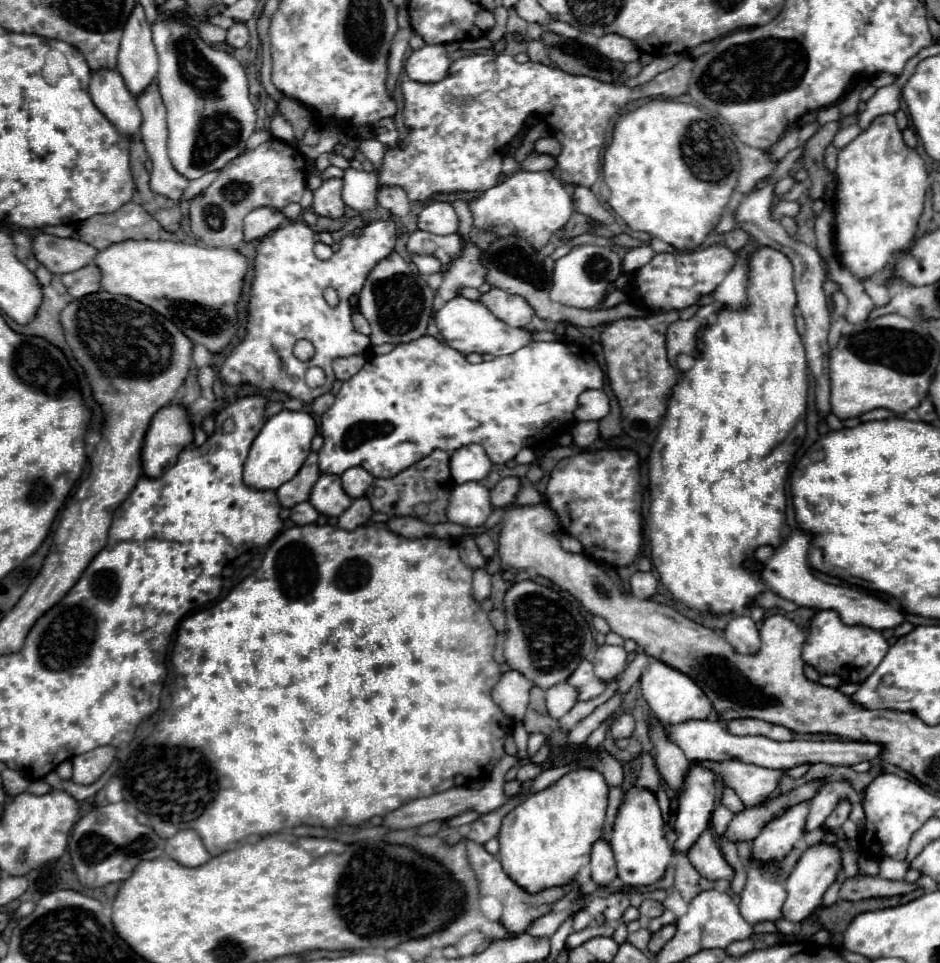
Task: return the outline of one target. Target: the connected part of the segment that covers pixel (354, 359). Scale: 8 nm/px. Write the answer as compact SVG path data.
M357 354L357 356L349 356L349 358L337 358L333 362L333 372L337 376L337 380L349 380L351 376L355 376L367 362L365 354Z

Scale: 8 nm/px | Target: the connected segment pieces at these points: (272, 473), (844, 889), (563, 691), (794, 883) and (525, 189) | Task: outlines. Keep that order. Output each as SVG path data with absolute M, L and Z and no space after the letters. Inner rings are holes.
M283 410L271 416L251 444L249 456L243 466L243 482L253 490L277 490L281 484L289 482L309 456L315 432L317 432L315 418L307 412Z
M857 876L845 880L839 890L839 896L845 900L865 900L865 898L887 898L887 896L901 896L913 892L917 886L905 880L893 882L885 878L873 876Z
M565 682L565 684L557 684L557 686L549 688L545 694L547 694L549 716L551 718L561 718L577 704L579 690L575 686L571 686L569 682Z
M817 842L813 846L809 846L797 866L793 868L793 872L789 874L789 878L785 880L785 890L787 890L787 900L785 900L785 918L791 922L801 922L805 920L819 904L823 894L827 892L827 888L837 880L839 870L843 868L843 860L841 860L841 848L835 842Z
M517 170L511 176L507 176L501 184L489 188L479 198L471 200L469 210L473 214L475 228L501 228L501 238L517 236L527 240L535 250L541 250L545 244L549 244L551 236L569 222L573 214L573 200L567 194L563 182L555 178L553 172Z

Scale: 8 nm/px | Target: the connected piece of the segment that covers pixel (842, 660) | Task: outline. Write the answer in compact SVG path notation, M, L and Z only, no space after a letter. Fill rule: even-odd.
M821 610L813 616L811 630L803 648L803 660L817 668L821 674L837 674L845 682L861 682L879 666L887 650L889 644L885 642L881 632L871 628L847 626L833 610Z

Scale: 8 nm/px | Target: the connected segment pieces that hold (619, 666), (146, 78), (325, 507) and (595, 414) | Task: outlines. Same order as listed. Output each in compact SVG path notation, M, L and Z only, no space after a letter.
M603 644L597 648L595 652L595 658L593 658L593 664L595 664L595 672L601 680L609 682L613 680L619 672L625 670L627 666L627 652L621 648L621 646L609 646L609 644Z
M139 2L135 4L123 30L117 72L121 72L133 96L143 92L157 74L157 50L151 40L151 24L147 22Z
M321 474L309 496L309 504L325 516L341 516L351 502L353 500L341 488L341 478L333 474Z
M585 390L579 396L575 420L601 420L609 414L609 398L603 390Z

